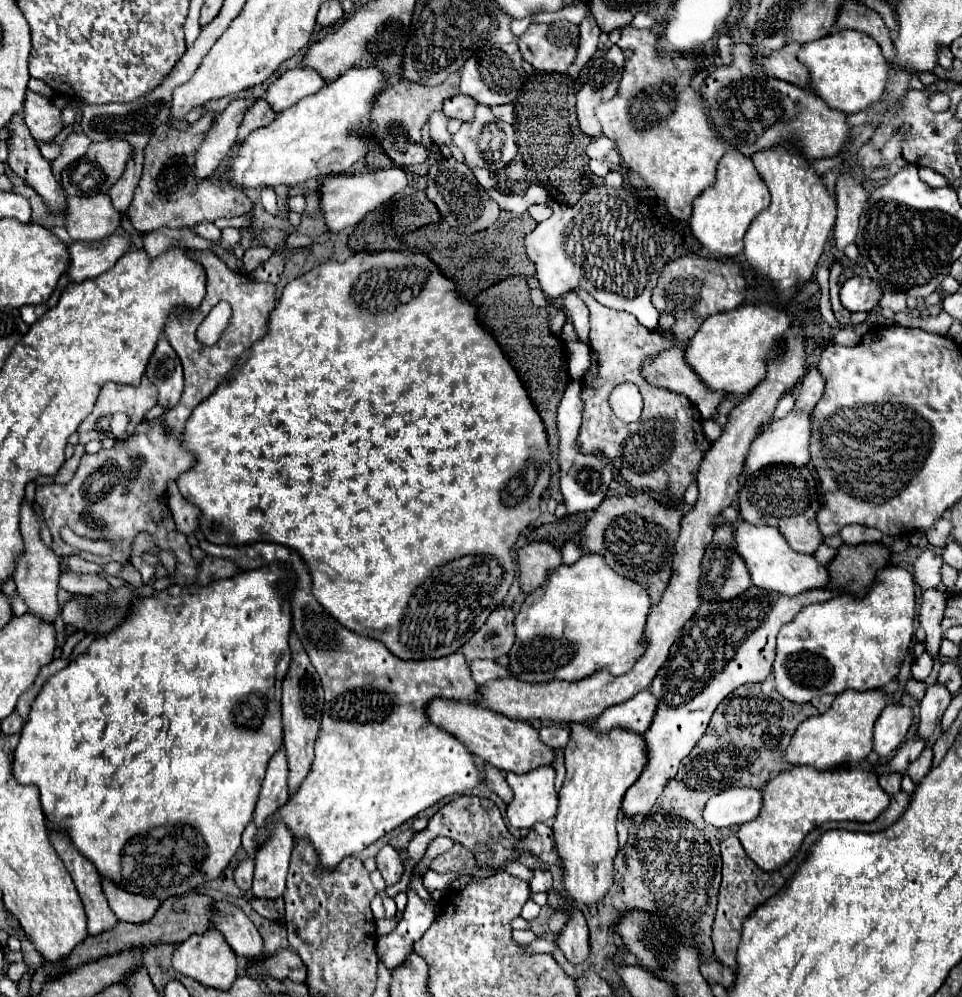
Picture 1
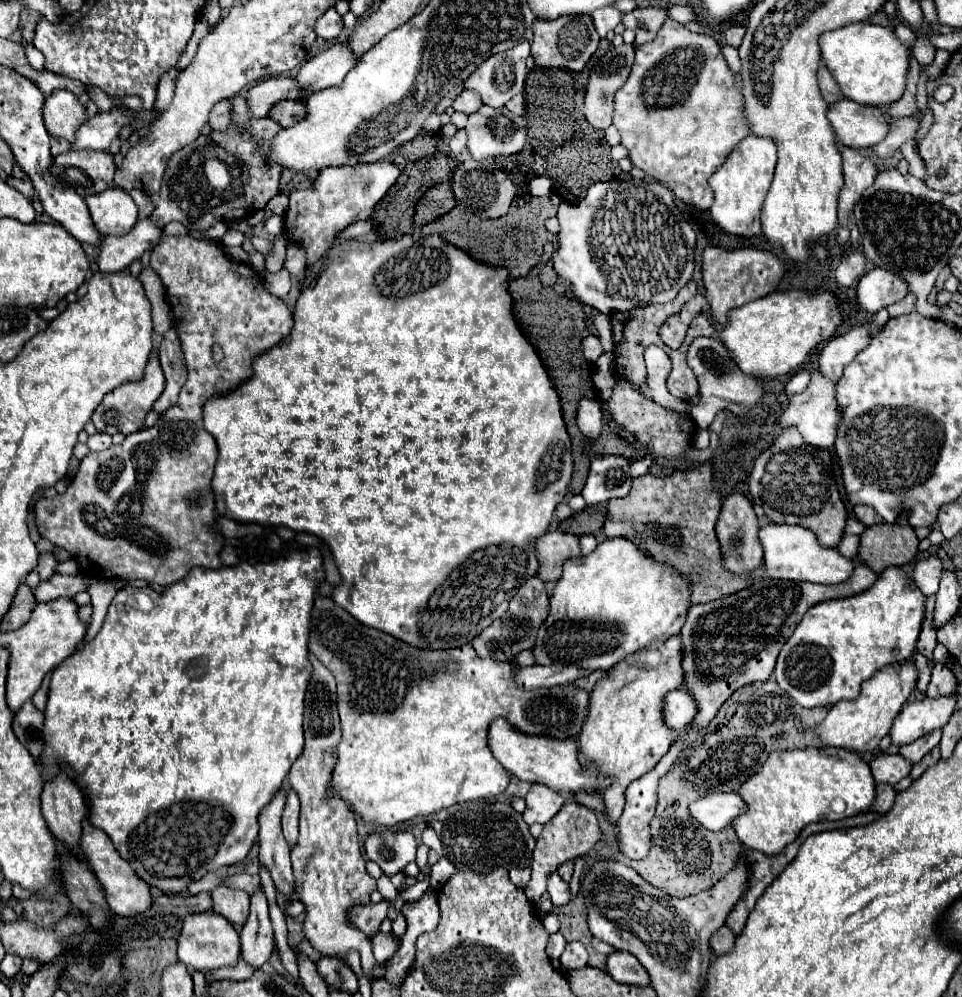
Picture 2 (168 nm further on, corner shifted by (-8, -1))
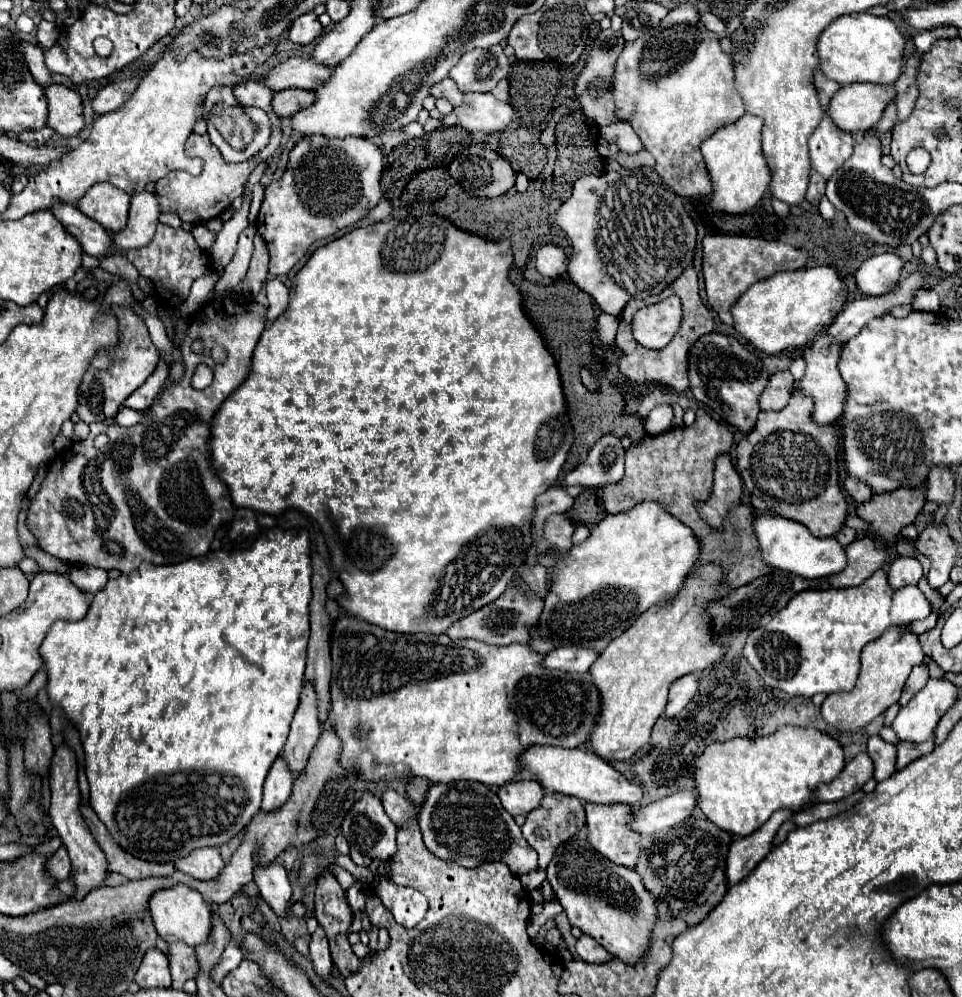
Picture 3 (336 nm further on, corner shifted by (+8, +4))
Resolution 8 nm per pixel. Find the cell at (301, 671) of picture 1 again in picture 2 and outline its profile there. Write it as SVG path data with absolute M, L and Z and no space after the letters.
M310 653L310 663L314 667L308 689L306 689L306 709L304 709L304 751L302 755L294 761L290 773L288 773L288 783L296 791L300 799L300 837L296 847L292 849L292 869L294 869L294 893L306 907L306 919L304 919L304 937L308 943L324 957L338 957L346 959L348 951L356 949L360 953L360 963L362 971L368 981L374 981L376 977L372 975L372 969L378 965L372 953L372 939L360 931L352 921L350 921L350 909L356 905L368 905L370 895L376 889L376 879L368 875L366 871L366 861L360 853L360 843L358 843L358 831L356 831L356 819L352 811L340 803L340 799L328 799L328 779L332 773L332 767L336 763L336 747L340 741L340 719L336 711L336 681L332 673Z

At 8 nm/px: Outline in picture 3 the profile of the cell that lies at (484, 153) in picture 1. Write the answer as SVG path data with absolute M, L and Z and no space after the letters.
M466 92L464 102L454 112L458 124L472 134L504 130L514 114L508 102L500 102L490 92Z

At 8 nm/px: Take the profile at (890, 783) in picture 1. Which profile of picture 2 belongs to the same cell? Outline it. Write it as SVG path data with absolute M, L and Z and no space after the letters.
M878 785L878 791L876 791L876 807L872 811L878 811L878 813L888 813L896 801L896 789L892 785Z

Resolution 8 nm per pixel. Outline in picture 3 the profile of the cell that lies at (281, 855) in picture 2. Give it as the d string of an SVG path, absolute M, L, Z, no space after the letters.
M272 862L266 868L256 868L254 882L258 884L260 896L264 898L264 902L268 902L272 912L278 918L286 918L292 898L292 886L286 870L280 864Z

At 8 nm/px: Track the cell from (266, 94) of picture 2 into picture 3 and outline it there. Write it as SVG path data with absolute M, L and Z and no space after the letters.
M292 56L286 62L272 68L262 80L272 86L274 92L286 90L286 88L304 88L314 90L328 82L332 78L332 66L326 66L316 62L314 58L304 56Z

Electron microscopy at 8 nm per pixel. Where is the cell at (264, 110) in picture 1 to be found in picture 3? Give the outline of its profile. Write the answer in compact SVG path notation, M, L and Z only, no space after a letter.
M286 88L274 94L272 98L272 108L276 108L276 112L286 118L296 114L302 108L308 108L312 102L316 100L314 90L300 90L300 88Z

